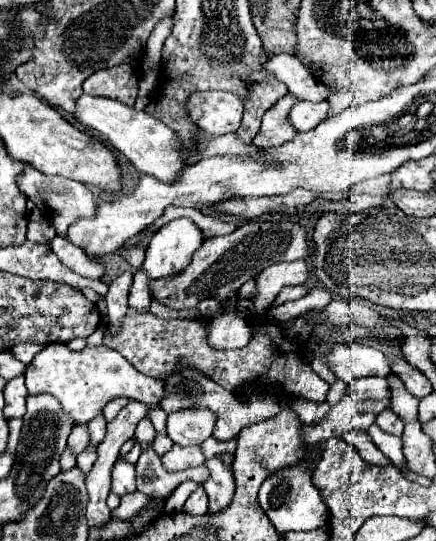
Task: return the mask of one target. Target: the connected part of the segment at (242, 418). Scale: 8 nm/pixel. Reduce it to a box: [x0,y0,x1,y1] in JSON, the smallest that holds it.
[160,361,284,441]

